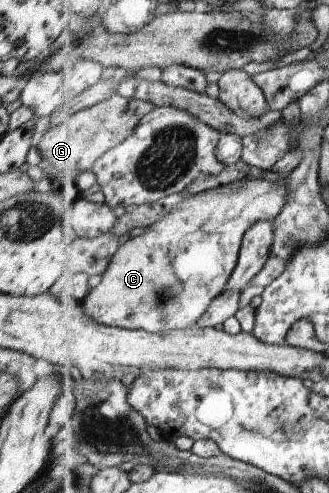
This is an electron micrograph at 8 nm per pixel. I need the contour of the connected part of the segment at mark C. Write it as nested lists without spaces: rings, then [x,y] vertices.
[[[245,176],[190,195],[182,204],[145,229],[143,234],[128,238],[120,245],[100,286],[93,283],[89,295],[83,300],[83,316],[109,327],[142,329],[156,334],[196,327],[214,300],[224,294],[225,286],[236,268],[246,232],[257,222],[274,221],[286,206],[288,192],[285,178],[283,182],[273,183],[262,178],[246,181]]]

